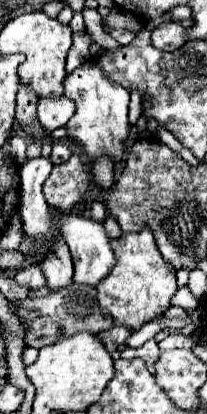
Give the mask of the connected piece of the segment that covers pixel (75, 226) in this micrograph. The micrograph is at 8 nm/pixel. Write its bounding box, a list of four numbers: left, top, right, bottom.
[52,212,114,286]

